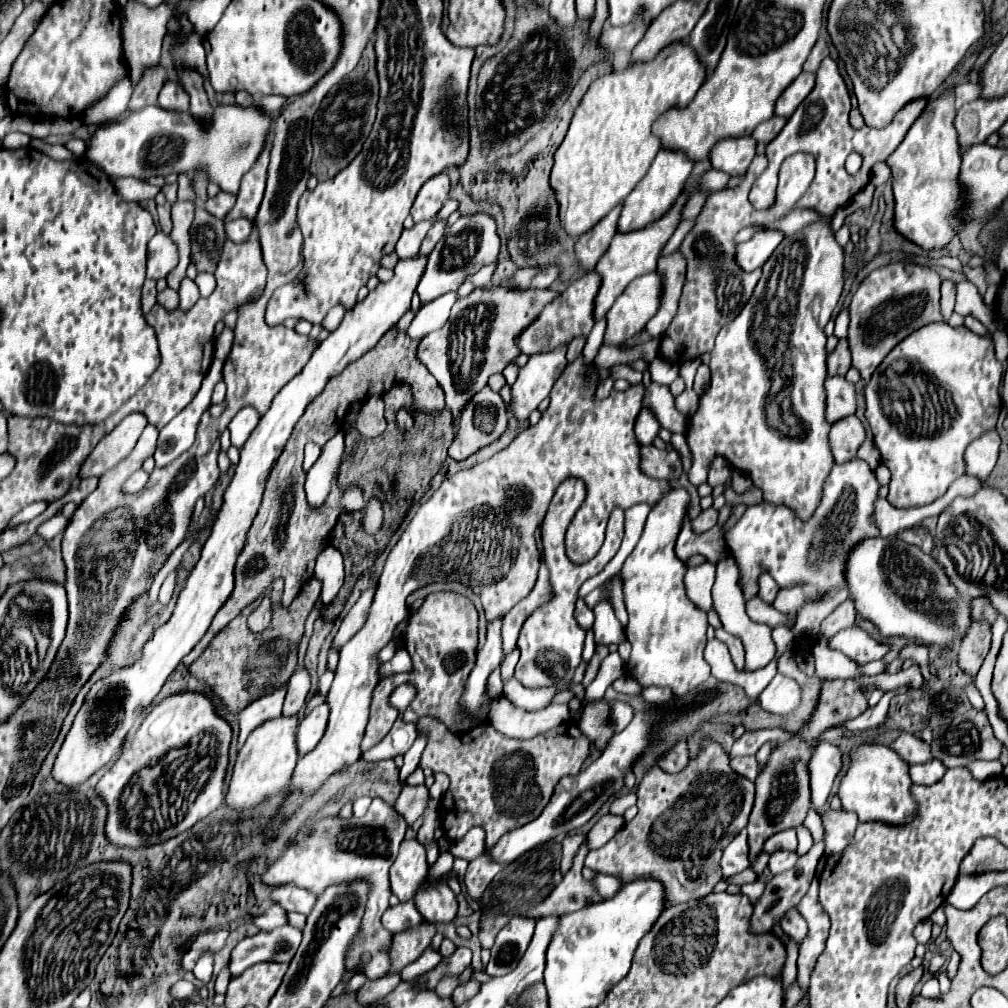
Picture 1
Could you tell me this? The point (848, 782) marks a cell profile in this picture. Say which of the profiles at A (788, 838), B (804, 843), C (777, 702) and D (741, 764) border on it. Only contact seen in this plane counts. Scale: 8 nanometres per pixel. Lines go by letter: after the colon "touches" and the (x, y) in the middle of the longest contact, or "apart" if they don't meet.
A: apart
B: apart
C: apart
D: apart

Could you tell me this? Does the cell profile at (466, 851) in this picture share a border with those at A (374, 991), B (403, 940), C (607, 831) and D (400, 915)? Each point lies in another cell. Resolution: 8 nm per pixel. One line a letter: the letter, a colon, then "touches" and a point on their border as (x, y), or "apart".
A: apart
B: apart
C: apart
D: apart

